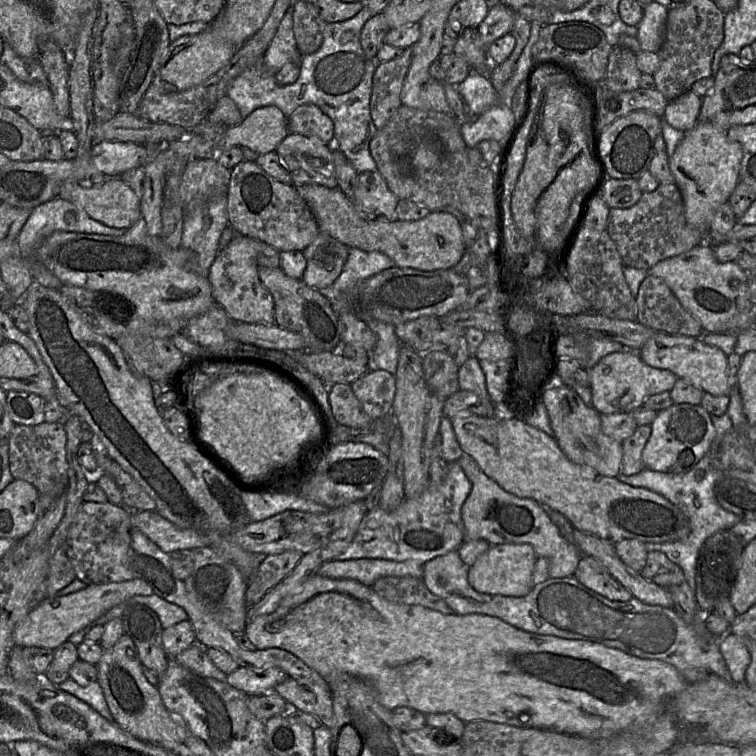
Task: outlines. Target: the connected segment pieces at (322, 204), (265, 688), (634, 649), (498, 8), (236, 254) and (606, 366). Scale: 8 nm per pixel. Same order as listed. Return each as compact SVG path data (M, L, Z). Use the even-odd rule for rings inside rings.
M304 184L295 188L314 215L320 232L349 248L382 252L393 260L396 267L421 271L452 269L466 251L461 222L451 213L430 212L420 220L390 222L361 215L338 188L317 184Z
M239 667L227 675L226 683L249 697L253 697L272 692L286 677L283 670L275 667L258 671Z
M451 551L426 562L422 579L427 589L441 598L454 614L492 616L526 632L600 643L641 659L662 660L674 666L687 683L702 680L709 674L734 683L719 644L701 643L673 608L649 605L634 597L626 602L612 601L588 589L573 575L548 578L523 597L491 596L470 586L468 569L458 552Z
M500 1L489 8L487 16L478 27L486 51L495 40L511 33L514 14L509 6Z
M236 234L228 244L221 247L210 267L208 278L213 298L225 309L231 321L251 324L275 323L273 297L259 277L258 249L258 240Z
M624 350L610 353L588 369L592 407L599 414L630 413L651 395L670 391L678 377L669 370L645 364L637 351Z

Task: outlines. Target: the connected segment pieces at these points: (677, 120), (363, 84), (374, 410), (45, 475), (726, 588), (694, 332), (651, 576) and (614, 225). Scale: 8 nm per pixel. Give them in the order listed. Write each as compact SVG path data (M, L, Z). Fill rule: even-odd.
M688 90L668 102L663 118L673 128L684 132L689 131L698 121L701 104L702 97Z
M363 6L351 19L326 24L322 45L316 52L302 56L300 76L294 84L278 85L276 75L266 69L262 59L231 82L227 96L234 101L243 119L262 107L277 107L289 118L302 105L316 105L334 123L333 148L343 152L358 174L378 171L370 152L370 142L377 131L370 114L370 98L378 62L367 58L360 44L362 28L371 17L371 10ZM346 32L352 32L353 39L343 44L342 36Z
M368 370L350 386L372 419L389 416L396 391L394 375L385 370Z
M43 422L34 426L15 425L7 439L10 472L15 479L33 484L40 494L59 496L66 491L69 464L67 433L63 422Z
M730 529L710 536L702 545L697 559L694 597L702 613L713 612L723 598L730 598L745 544Z
M648 274L640 284L635 301L637 322L654 331L695 338L700 338L704 332L659 277Z
M659 551L648 552L645 567L640 575L665 588L685 582L683 570Z
M659 184L654 191L643 192L639 201L630 208L610 208L606 231L615 243L624 266L644 270L648 270L664 259L685 253L702 243L702 232L686 221L682 195L675 184Z

